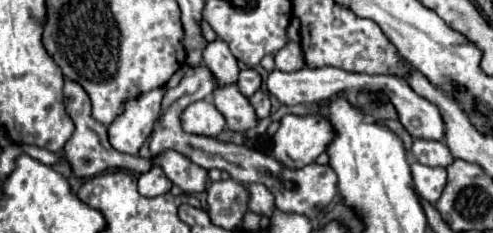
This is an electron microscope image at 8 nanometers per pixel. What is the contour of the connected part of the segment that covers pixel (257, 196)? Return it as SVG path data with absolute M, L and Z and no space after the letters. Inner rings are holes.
M248 185L248 189L250 189L250 211L272 217L272 213L276 211L276 201L272 191L266 189L264 185Z

